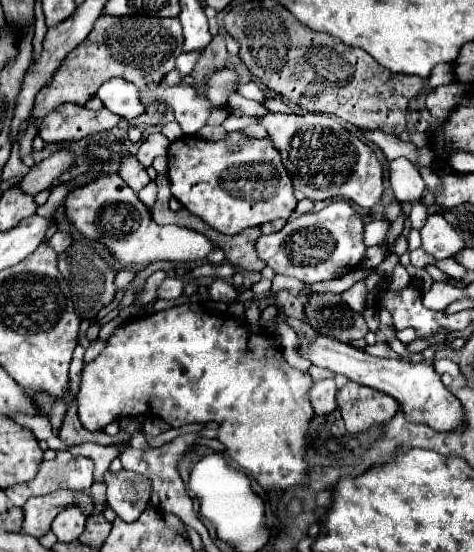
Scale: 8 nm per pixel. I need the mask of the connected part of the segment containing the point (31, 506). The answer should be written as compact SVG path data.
M58 490L44 496L32 496L24 504L24 522L22 532L30 536L44 536L50 530L52 520L60 510L68 504L78 504L84 508L86 514L92 512L92 500L86 492L72 492L72 490Z

